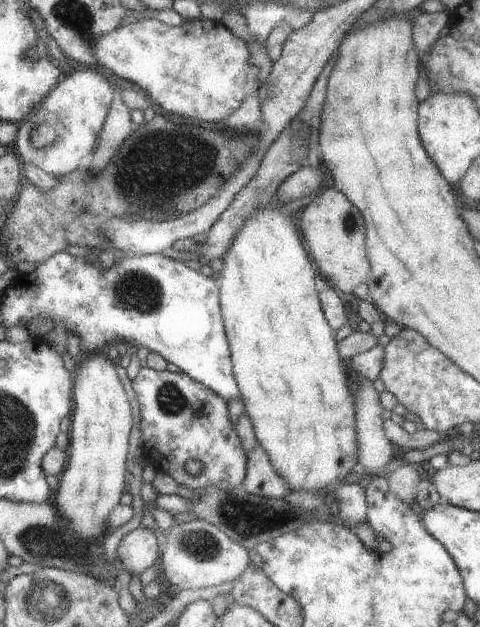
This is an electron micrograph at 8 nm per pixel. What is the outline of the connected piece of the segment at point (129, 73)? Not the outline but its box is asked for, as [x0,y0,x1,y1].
[92,17,260,124]

